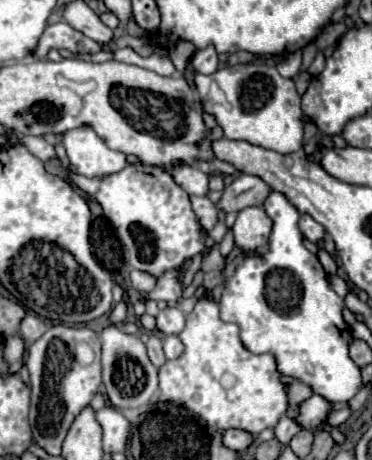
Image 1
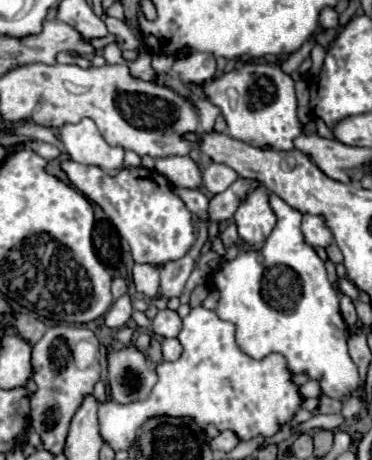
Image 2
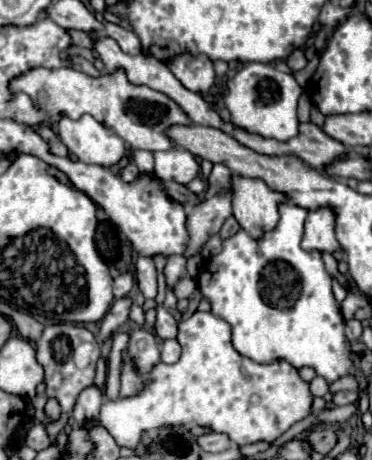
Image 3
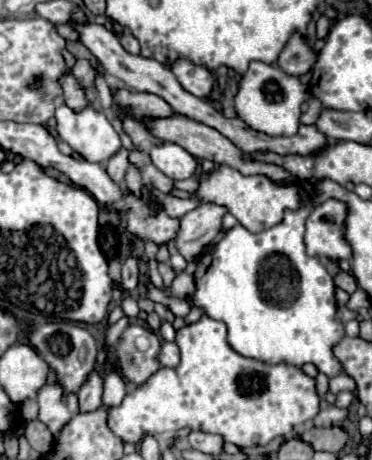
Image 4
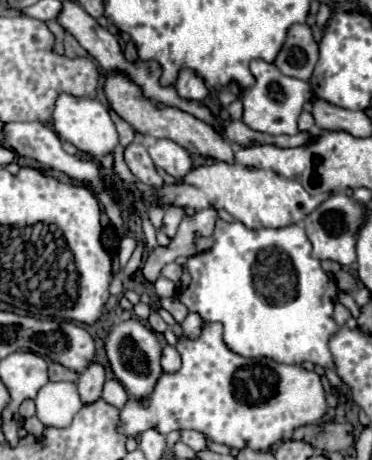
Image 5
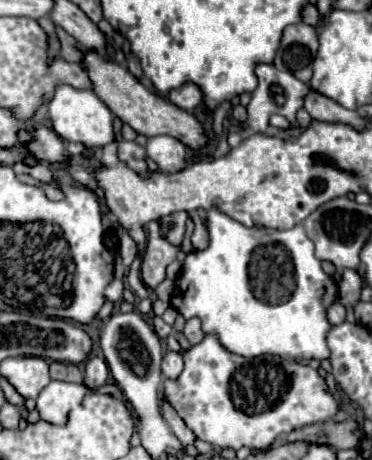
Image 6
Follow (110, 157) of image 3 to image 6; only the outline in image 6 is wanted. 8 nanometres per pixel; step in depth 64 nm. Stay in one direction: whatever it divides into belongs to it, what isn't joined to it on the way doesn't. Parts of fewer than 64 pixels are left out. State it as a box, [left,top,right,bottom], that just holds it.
[50,84,114,146]

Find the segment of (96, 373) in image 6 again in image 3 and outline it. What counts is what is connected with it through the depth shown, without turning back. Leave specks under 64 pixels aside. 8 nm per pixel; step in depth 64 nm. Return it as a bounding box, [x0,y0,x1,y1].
[72,384,104,424]

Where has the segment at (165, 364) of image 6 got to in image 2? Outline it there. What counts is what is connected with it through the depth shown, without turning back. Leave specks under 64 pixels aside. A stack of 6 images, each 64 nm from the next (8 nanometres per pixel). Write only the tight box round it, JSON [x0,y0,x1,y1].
[162,338,180,362]

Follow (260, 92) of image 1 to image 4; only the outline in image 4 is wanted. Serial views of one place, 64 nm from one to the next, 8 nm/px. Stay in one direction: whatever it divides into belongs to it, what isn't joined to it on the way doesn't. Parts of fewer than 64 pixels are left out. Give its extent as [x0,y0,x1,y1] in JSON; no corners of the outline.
[234,62,308,136]

